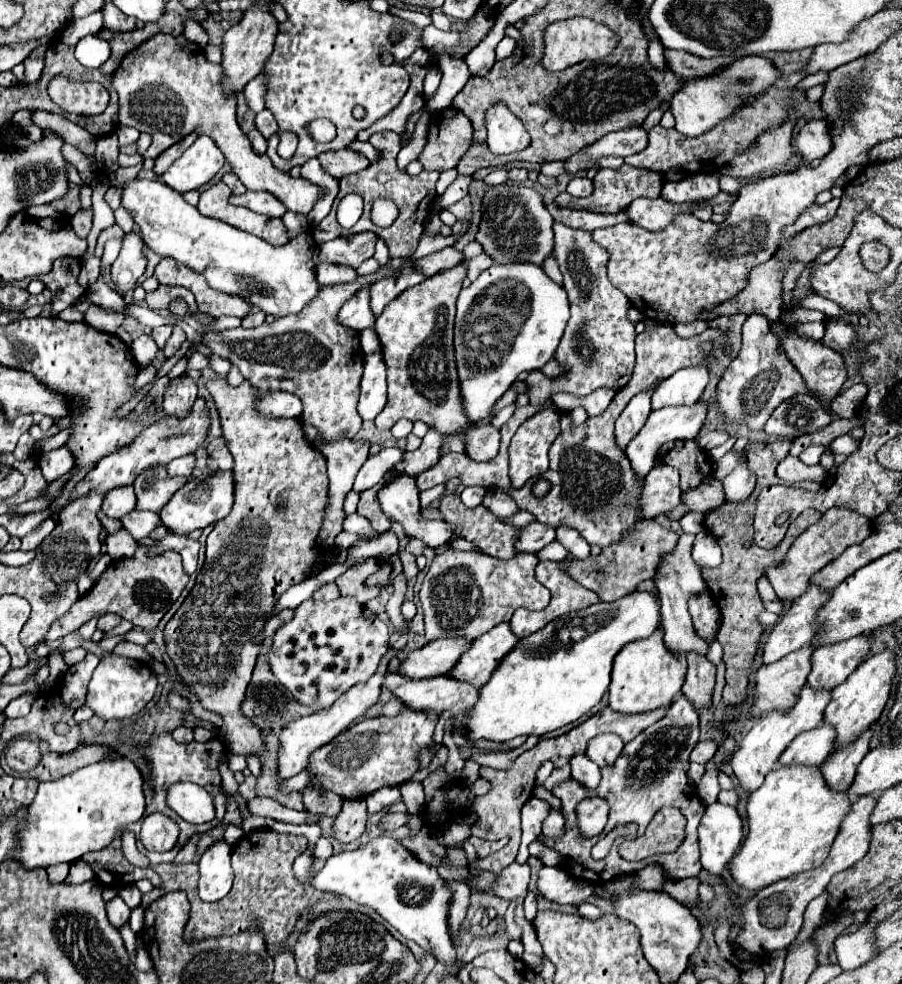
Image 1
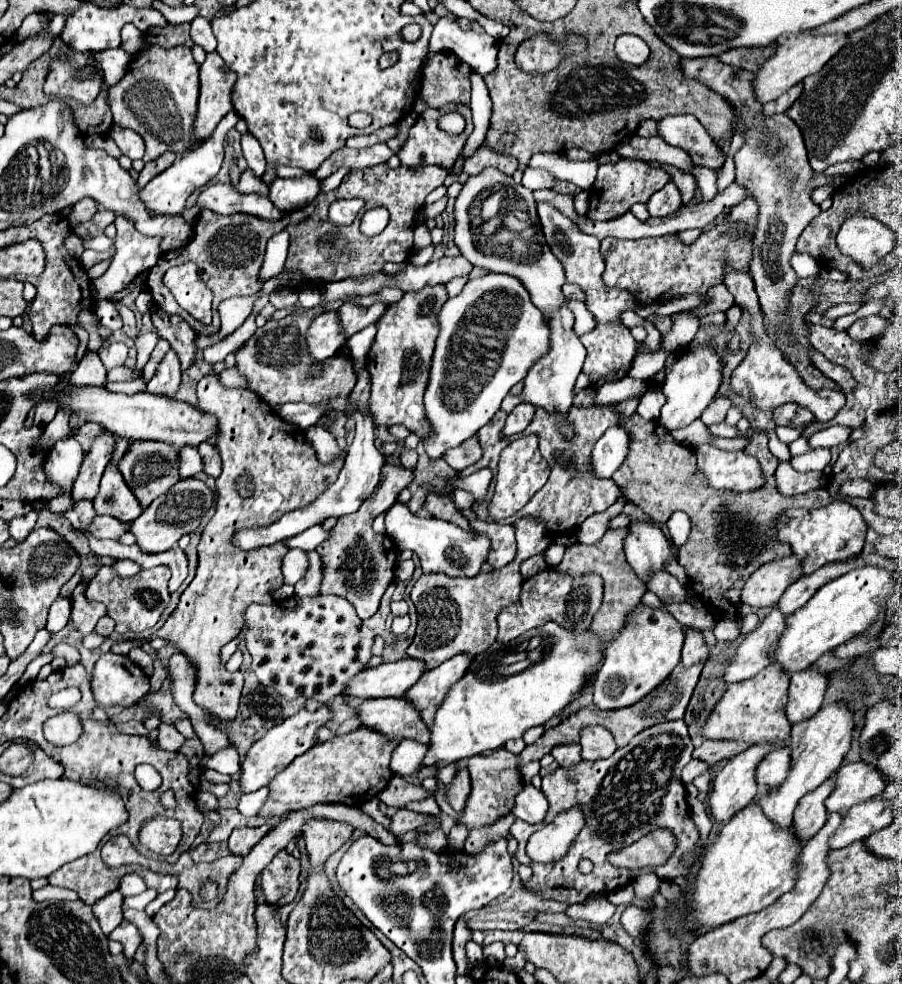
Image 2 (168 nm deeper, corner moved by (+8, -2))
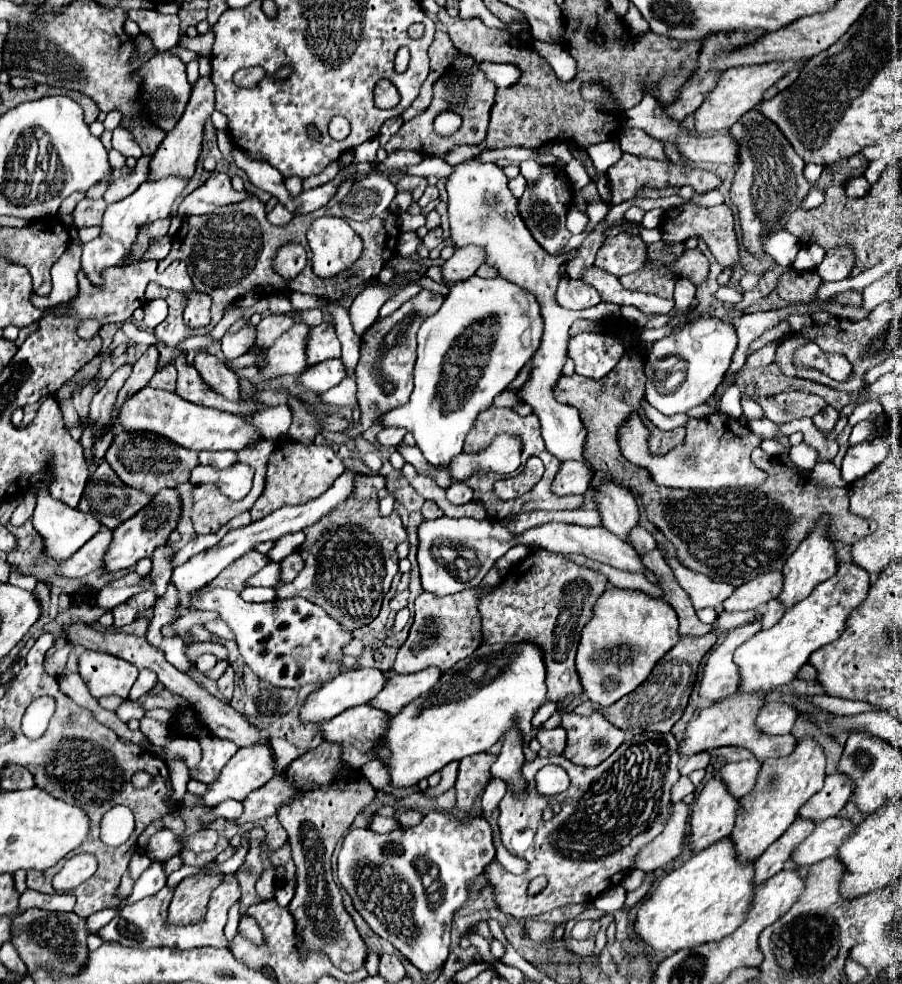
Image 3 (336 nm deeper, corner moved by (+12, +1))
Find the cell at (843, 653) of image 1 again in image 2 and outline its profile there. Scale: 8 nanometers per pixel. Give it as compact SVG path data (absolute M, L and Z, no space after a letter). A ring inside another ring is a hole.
M814 666L792 674L790 698L786 704L788 720L796 724L814 716L814 712L818 712L824 702L828 684L830 684L830 676Z

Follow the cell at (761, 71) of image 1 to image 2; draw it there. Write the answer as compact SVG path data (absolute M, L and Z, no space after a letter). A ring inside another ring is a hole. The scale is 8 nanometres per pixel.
M692 114L666 116L658 122L660 138L664 138L670 146L678 146L692 156L694 164L720 168L725 162L722 151L712 138L706 134L702 124Z

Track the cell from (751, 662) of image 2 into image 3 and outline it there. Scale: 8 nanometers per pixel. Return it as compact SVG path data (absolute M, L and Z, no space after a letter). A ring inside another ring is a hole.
M758 621L736 627L728 633L726 641L710 653L708 665L704 667L704 675L700 681L700 691L698 691L700 699L704 699L706 703L714 703L738 693L738 665L734 665L732 655L738 645L742 645L758 631L760 631Z

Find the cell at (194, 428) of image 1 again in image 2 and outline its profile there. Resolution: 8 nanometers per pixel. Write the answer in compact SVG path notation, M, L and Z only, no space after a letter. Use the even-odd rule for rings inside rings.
M116 436L116 442L114 442L114 452L110 456L110 464L112 466L118 466L118 462L124 458L124 454L130 450L130 444L134 440L132 438L124 438L124 436Z

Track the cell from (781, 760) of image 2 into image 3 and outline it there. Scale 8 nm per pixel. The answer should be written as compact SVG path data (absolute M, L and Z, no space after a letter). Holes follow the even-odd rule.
M748 759L740 763L726 763L718 771L718 779L724 783L726 791L734 797L742 797L754 787L756 773L758 773L760 761L758 759Z

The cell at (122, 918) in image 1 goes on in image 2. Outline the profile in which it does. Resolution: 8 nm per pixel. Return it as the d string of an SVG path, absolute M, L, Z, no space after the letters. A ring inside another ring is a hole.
M122 920L120 926L116 926L110 934L110 940L118 940L124 944L124 956L128 958L134 958L136 954L136 948L140 946L142 942L142 934L136 930L134 924L130 924L128 920Z

